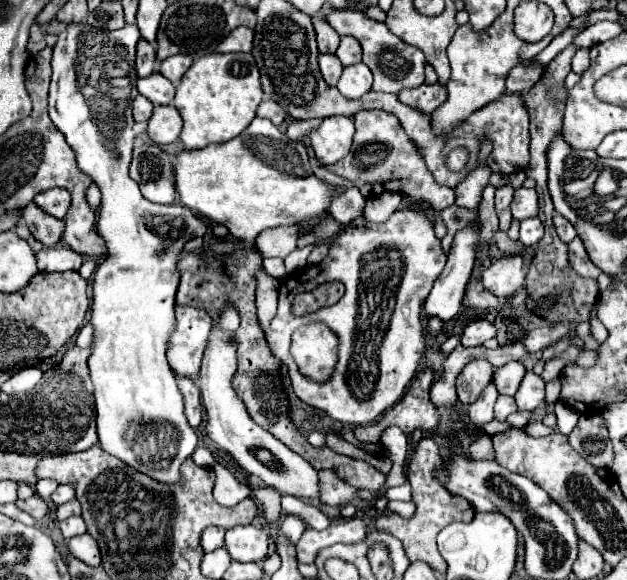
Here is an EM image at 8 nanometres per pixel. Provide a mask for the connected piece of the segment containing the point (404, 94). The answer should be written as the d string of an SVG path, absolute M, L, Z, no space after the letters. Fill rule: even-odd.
M420 84L418 88L404 88L400 94L400 100L404 104L410 104L414 108L422 108L422 112L434 112L440 104L444 104L448 90L442 84Z

